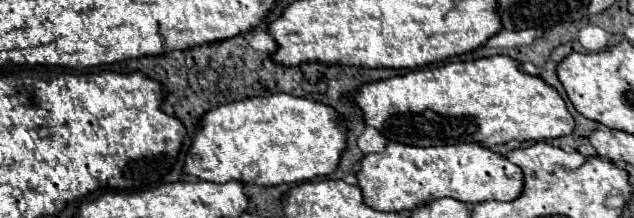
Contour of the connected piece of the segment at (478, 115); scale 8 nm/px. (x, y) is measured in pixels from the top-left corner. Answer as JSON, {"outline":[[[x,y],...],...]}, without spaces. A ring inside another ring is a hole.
{"outline":[[[482,57],[474,61],[444,63],[440,67],[428,67],[396,75],[376,83],[364,83],[354,93],[356,107],[364,113],[364,123],[376,127],[388,141],[414,145],[414,147],[436,147],[456,143],[480,143],[492,149],[494,145],[508,141],[540,141],[552,137],[564,137],[572,133],[574,119],[566,109],[564,99],[546,85],[540,77],[526,75],[518,69],[518,63],[510,57]]]}

